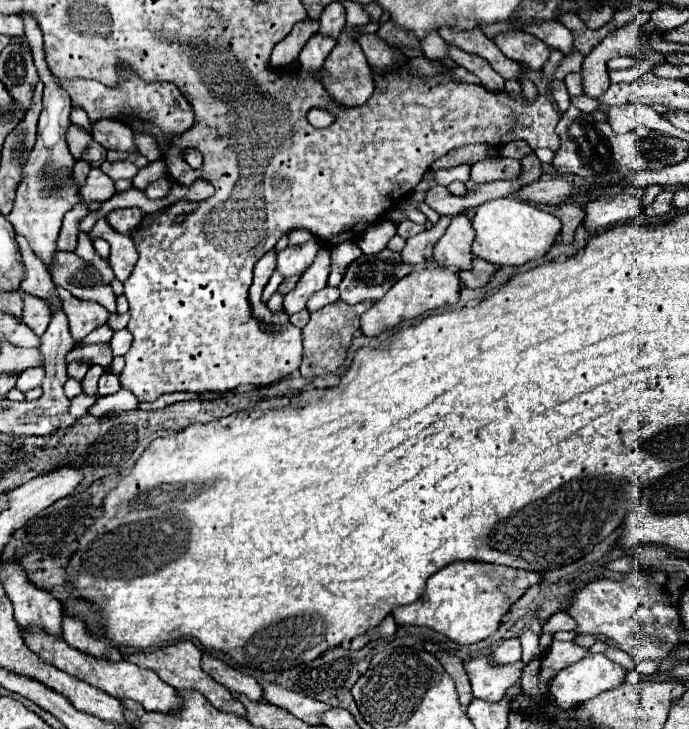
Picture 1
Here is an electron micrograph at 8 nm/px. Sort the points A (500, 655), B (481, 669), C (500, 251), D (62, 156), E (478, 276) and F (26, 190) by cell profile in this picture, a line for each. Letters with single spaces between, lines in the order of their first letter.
A
B
C
D F
E

